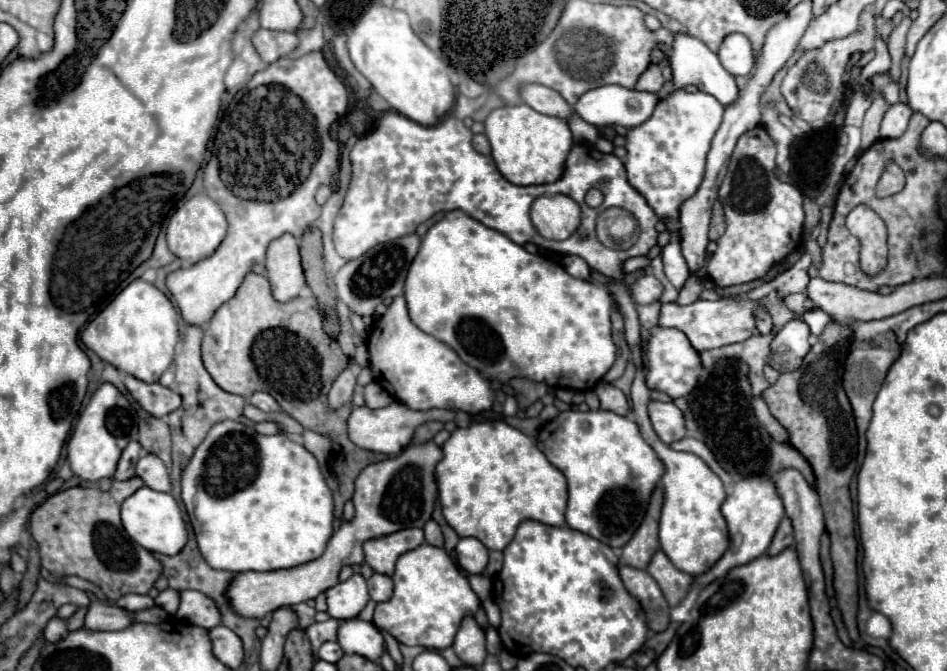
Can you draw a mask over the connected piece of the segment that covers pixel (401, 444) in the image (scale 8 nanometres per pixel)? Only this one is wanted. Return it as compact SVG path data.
M392 403L382 409L368 409L366 405L362 407L352 407L352 413L348 417L348 437L352 443L356 443L360 449L384 453L384 455L396 455L400 453L412 439L416 427L420 427L426 421L452 421L456 417L454 411L446 409L428 409L428 411L414 411L404 403Z

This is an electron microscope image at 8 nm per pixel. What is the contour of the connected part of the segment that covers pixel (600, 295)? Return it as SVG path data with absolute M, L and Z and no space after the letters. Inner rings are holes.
M450 211L424 235L416 261L408 269L404 297L412 323L452 347L460 359L488 379L528 377L552 387L592 389L616 361L610 325L610 293L604 285L576 279L558 263L532 255L500 231L488 229L464 211Z

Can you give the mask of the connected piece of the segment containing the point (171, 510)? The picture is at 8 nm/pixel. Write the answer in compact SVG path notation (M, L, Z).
M140 487L122 503L122 525L132 541L150 553L176 555L186 545L186 525L182 511L170 493L160 493L150 487Z

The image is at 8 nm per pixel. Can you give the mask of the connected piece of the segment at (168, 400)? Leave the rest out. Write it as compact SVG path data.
M128 375L124 383L132 397L154 417L164 417L178 409L180 395L168 387L162 387L160 383L144 383L132 375Z

